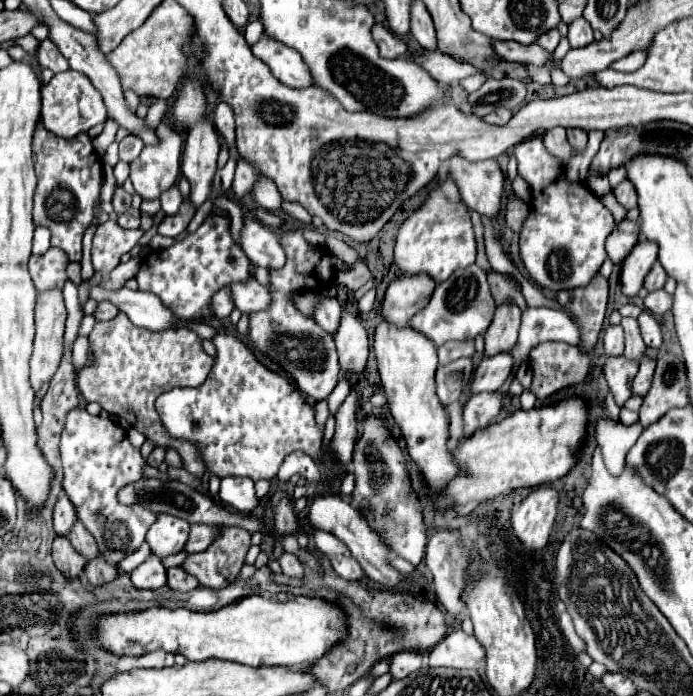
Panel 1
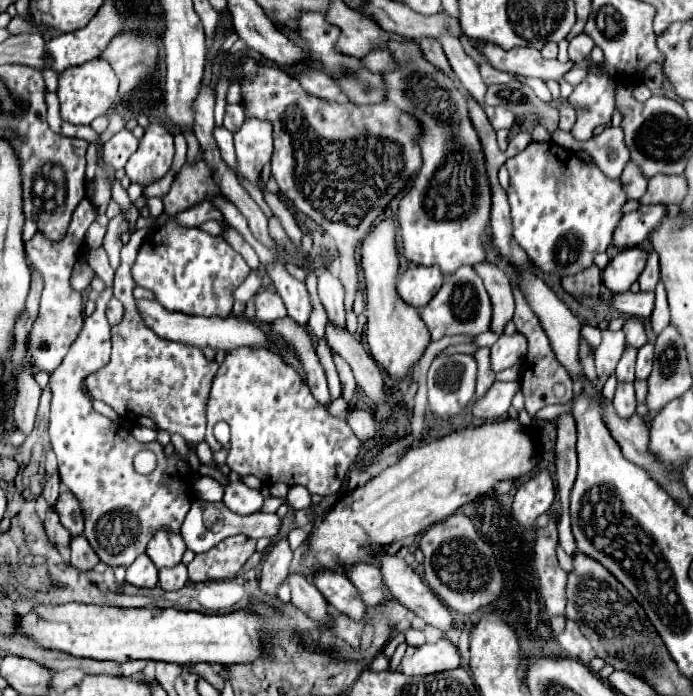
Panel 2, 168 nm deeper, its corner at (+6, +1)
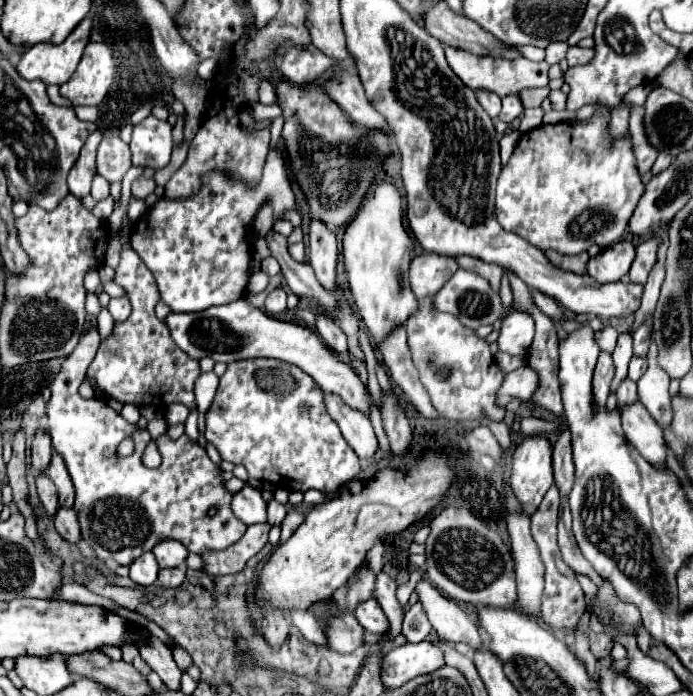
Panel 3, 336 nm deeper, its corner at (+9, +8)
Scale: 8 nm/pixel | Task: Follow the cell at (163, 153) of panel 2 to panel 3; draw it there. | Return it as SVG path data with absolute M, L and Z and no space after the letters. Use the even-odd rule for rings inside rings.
M149 115L141 123L133 125L133 165L161 169L171 157L171 125Z

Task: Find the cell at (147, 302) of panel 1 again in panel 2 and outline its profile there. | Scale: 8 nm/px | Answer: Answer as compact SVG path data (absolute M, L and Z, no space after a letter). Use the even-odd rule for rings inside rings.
M136 300L136 308L144 320L144 324L154 330L158 336L168 340L180 340L188 344L196 344L198 348L212 346L214 350L230 352L238 346L268 346L268 336L250 320L228 316L228 318L204 318L204 316L188 316L182 312L166 310L158 300Z

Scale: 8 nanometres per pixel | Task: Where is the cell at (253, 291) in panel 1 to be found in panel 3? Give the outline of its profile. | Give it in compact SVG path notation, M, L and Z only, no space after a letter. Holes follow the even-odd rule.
M283 287L273 289L273 291L267 295L267 299L265 299L265 313L277 315L277 313L285 311L285 307L287 307L287 293L285 293L285 289L283 289Z

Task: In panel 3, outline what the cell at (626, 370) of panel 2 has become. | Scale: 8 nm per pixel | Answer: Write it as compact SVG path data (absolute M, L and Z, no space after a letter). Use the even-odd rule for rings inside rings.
M625 379L619 385L619 389L617 389L617 411L621 407L625 407L625 405L635 403L635 401L639 401L639 397L637 397L637 383L633 383L631 379Z

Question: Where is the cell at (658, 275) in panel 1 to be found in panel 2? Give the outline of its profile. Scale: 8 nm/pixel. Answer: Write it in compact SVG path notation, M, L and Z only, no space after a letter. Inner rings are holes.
M652 252L648 256L648 264L644 268L644 272L640 274L638 278L638 284L640 284L640 290L654 290L656 284L660 280L660 266L658 266L658 256Z

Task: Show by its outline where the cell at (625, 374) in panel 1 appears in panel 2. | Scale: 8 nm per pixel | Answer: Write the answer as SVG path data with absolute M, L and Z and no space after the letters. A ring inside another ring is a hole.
M618 382L616 392L614 392L614 408L618 416L628 418L636 410L636 400L634 400L634 382Z

